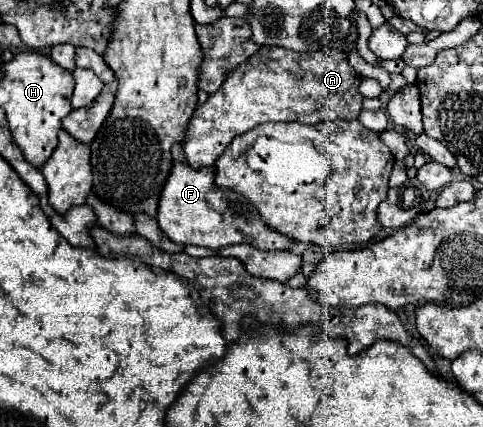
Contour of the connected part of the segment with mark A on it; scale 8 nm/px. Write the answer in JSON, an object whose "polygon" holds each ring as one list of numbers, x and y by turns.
{"polygon":[[262,46,250,60,228,72,222,86,194,110,184,138,186,160,192,168,214,166,234,136,264,122,356,120,364,100,358,90,360,80,342,50,294,52,280,46]]}

